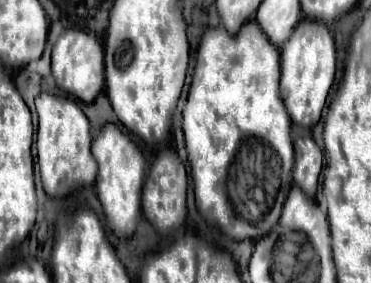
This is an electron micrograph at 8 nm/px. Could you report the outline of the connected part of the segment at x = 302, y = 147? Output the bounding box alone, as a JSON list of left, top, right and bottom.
[293,127,323,197]

